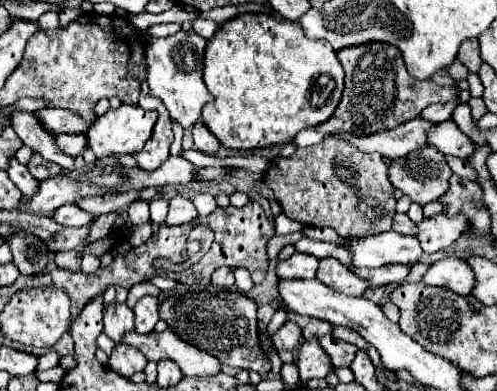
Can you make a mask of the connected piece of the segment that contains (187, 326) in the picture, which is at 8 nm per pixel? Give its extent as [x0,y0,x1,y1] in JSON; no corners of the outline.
[160,292,270,372]

